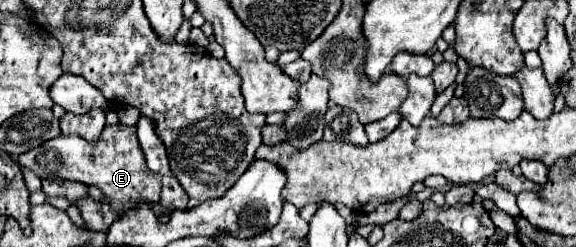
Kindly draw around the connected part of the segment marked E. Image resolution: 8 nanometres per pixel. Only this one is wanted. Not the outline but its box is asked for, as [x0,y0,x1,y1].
[17,126,161,214]

